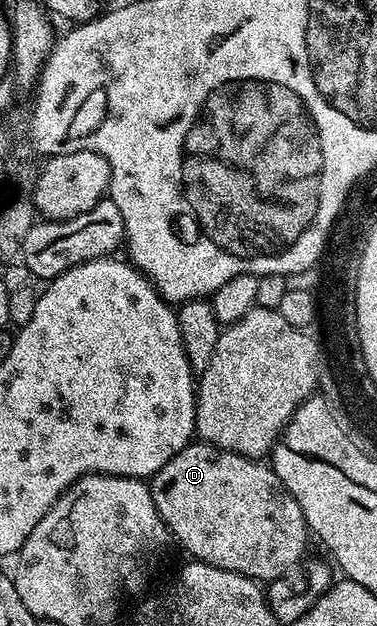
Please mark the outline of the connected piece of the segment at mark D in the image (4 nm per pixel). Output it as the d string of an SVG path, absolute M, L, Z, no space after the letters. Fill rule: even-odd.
M191 443L182 448L175 457L168 459L168 463L164 463L164 467L160 467L160 471L154 474L149 482L149 486L152 501L156 503L156 509L160 511L160 519L166 525L169 536L173 540L175 537L190 552L189 556L193 560L203 561L212 567L220 567L224 571L239 573L259 583L269 583L276 580L280 575L299 568L300 562L307 556L306 537L308 538L308 530L306 528L306 520L304 519L304 511L300 511L300 503L296 503L296 499L286 490L284 483L275 475L273 468L269 464L262 464L266 463L252 457L245 457L239 453L224 451L215 445Z

